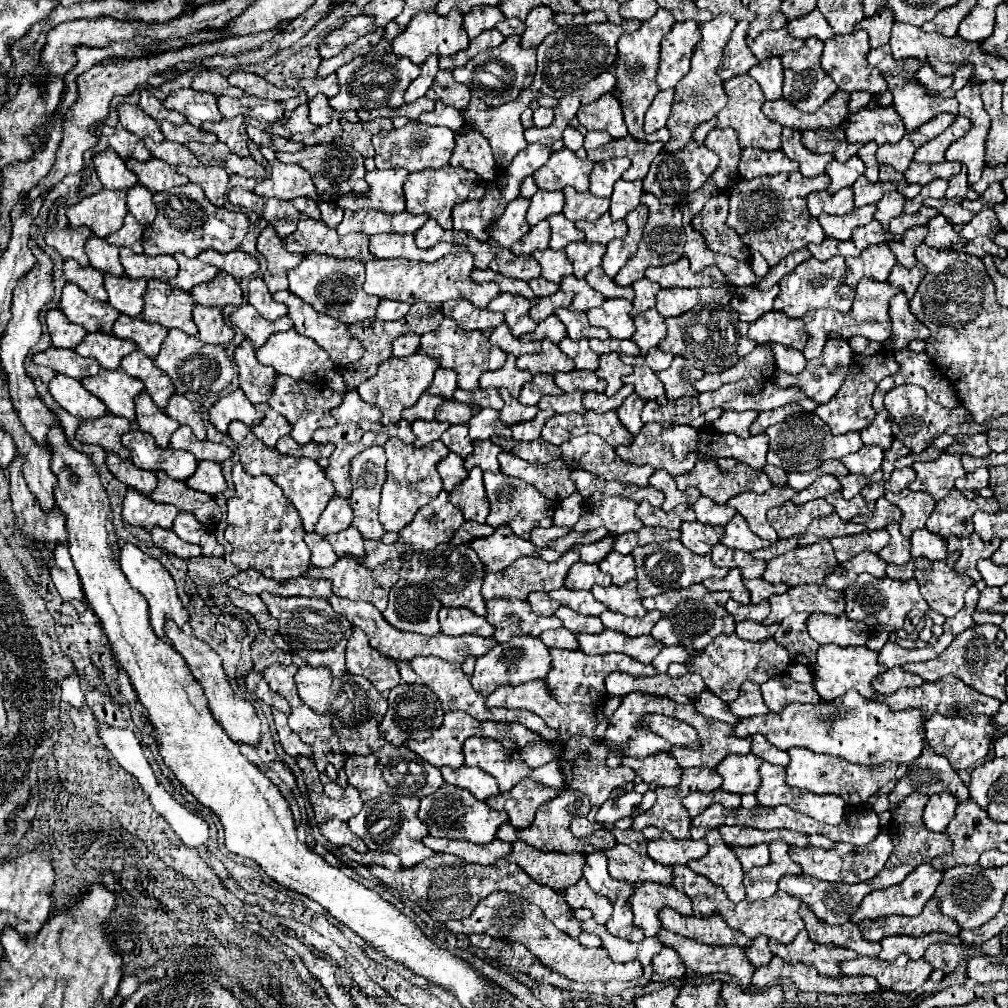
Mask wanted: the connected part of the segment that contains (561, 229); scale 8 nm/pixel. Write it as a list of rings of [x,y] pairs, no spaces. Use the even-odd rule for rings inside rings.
[[[554,214],[548,218],[548,224],[552,228],[552,238],[550,238],[550,248],[554,250],[564,250],[570,242],[580,242],[584,240],[582,232],[574,226],[574,222],[570,222],[568,218],[564,218],[564,214]]]

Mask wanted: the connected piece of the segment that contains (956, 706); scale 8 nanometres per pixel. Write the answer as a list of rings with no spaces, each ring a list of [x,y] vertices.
[[[944,676],[938,682],[924,682],[922,686],[916,688],[902,688],[890,696],[878,696],[880,702],[888,704],[892,712],[898,710],[908,710],[908,708],[918,708],[924,716],[924,720],[928,720],[932,714],[942,714],[942,716],[966,716],[966,714],[988,714],[994,716],[998,712],[1000,700],[988,698],[980,692],[974,692],[972,688],[968,688],[962,680],[954,678],[954,676]]]

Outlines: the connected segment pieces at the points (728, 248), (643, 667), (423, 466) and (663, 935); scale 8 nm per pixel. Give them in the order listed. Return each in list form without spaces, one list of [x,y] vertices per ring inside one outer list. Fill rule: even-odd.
[[[716,194],[692,220],[692,228],[704,236],[706,248],[712,252],[746,252],[746,246],[742,244],[742,240],[738,240],[738,234],[726,228],[726,212],[728,194]]]
[[[550,648],[550,656],[552,656],[552,664],[554,668],[550,670],[550,674],[546,676],[546,684],[550,686],[550,690],[554,692],[558,702],[582,702],[582,704],[592,704],[598,702],[606,696],[606,688],[604,688],[604,678],[606,674],[614,672],[614,670],[622,670],[628,672],[632,676],[654,676],[656,668],[652,664],[642,664],[630,656],[618,654],[618,652],[610,652],[610,654],[600,654],[600,656],[590,656],[584,654],[580,650],[560,650],[560,648]]]
[[[388,438],[388,442],[384,444],[384,450],[388,456],[388,464],[386,464],[386,484],[382,486],[381,491],[378,518],[380,524],[384,526],[384,530],[398,532],[414,518],[414,514],[420,506],[434,500],[434,496],[438,496],[438,492],[442,490],[442,480],[436,472],[436,464],[450,450],[440,440],[436,440],[424,448],[416,448],[412,444],[404,444],[398,438]]]
[[[660,928],[656,936],[664,946],[678,952],[688,972],[694,972],[694,974],[726,972],[738,978],[742,986],[748,986],[752,980],[754,966],[748,962],[740,946],[708,946],[708,944],[700,944],[690,938],[678,936],[676,932],[668,932],[666,928]]]

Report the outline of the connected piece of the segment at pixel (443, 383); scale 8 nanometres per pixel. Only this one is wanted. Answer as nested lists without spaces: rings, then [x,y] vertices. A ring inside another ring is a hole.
[[[440,368],[440,370],[436,370],[434,380],[432,380],[432,384],[428,386],[428,392],[450,400],[456,388],[458,388],[458,386],[456,386],[456,372],[450,372],[450,370],[442,370],[442,368]]]

